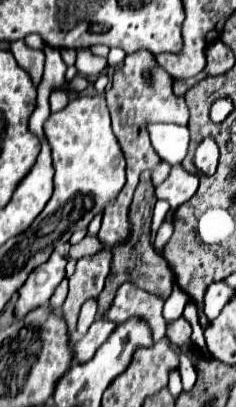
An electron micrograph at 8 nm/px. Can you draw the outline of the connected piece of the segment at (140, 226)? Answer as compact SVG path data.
M150 171L142 173L142 179L134 191L134 199L132 199L132 207L130 207L130 225L132 225L132 235L130 239L126 239L126 243L118 243L118 247L114 247L114 255L112 255L112 269L110 275L106 279L106 285L102 289L102 293L98 295L98 311L108 311L116 289L130 281L134 285L138 285L140 289L152 293L152 295L170 295L172 287L174 287L174 273L170 271L170 265L158 257L154 253L154 249L150 247L150 221L152 221L152 209L154 209L156 197L154 197L154 185L150 179Z

